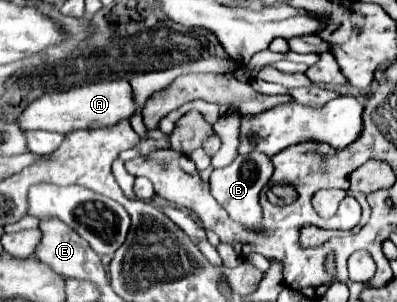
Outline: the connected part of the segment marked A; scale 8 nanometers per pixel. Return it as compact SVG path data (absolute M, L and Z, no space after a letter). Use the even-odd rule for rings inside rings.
M114 79L114 81L88 83L82 87L58 91L58 93L46 93L26 107L26 111L18 117L18 125L26 131L44 129L44 131L68 135L78 129L98 129L98 127L114 125L122 119L130 119L136 111L138 107L134 103L132 85L126 79Z

